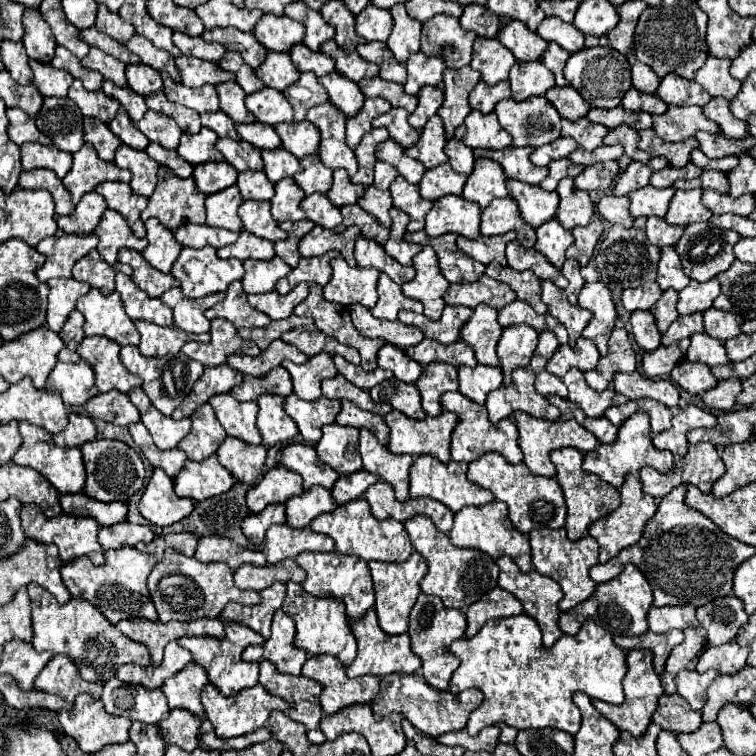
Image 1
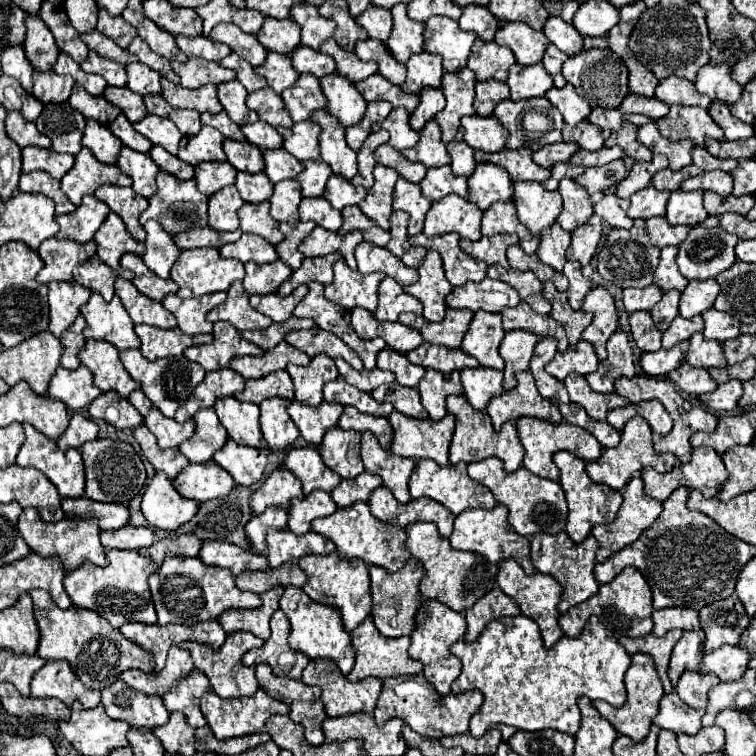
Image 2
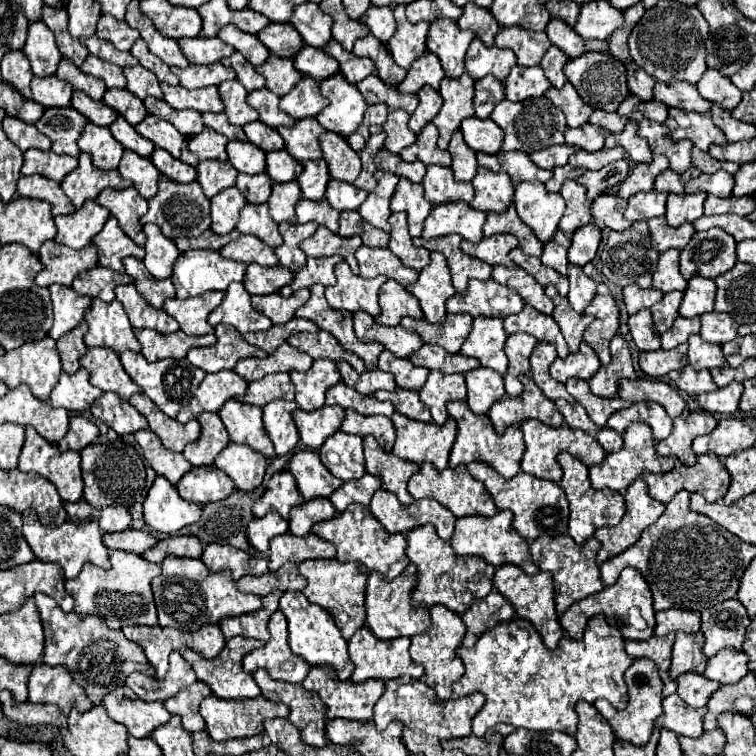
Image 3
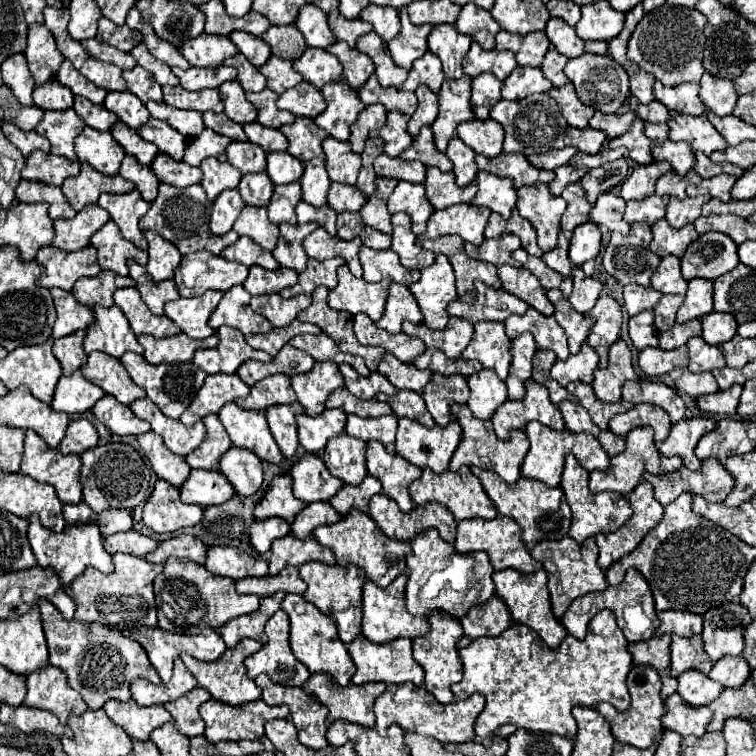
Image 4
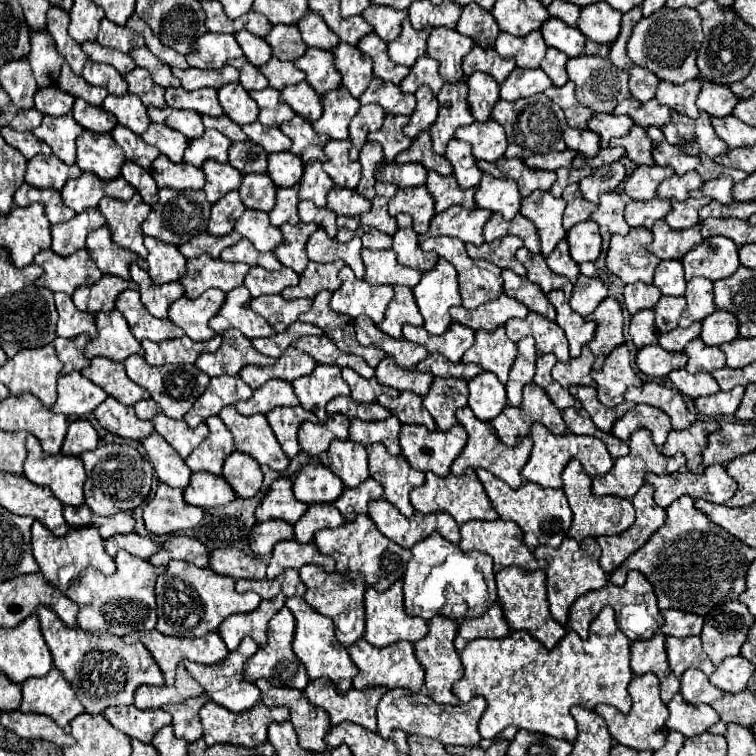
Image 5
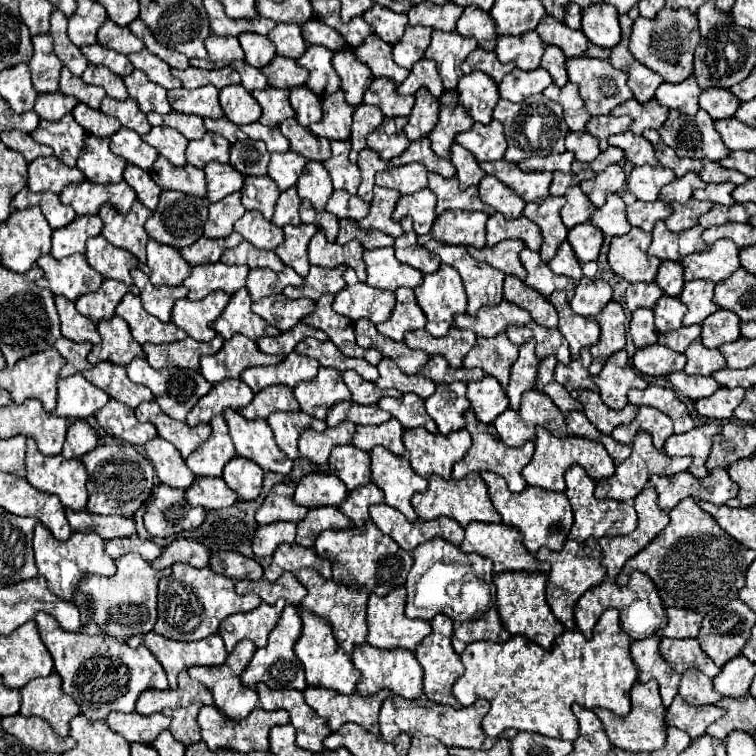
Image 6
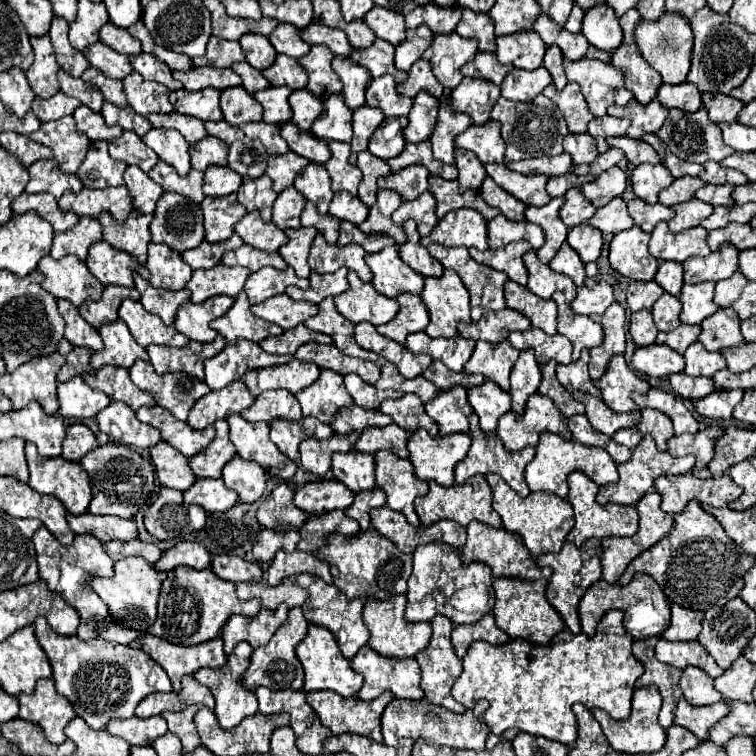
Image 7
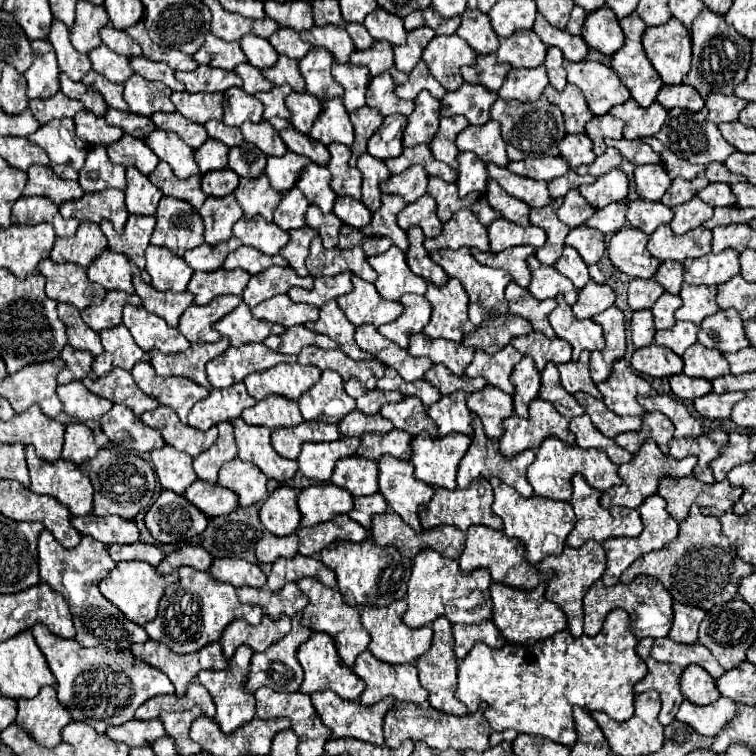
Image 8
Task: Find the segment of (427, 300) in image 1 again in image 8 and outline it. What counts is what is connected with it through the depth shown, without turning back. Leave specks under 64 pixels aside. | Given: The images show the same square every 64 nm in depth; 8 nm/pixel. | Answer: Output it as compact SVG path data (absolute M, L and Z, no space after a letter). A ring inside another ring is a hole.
M450 280L444 288L430 284L426 298L432 304L432 318L424 328L426 336L462 342L476 330L468 320L468 294L460 282Z

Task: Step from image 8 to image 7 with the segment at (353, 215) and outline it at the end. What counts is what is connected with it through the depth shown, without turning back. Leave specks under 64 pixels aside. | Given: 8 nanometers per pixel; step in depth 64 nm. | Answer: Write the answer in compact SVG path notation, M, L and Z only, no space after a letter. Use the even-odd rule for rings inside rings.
M338 192L330 204L330 214L340 218L340 220L346 220L346 222L352 222L352 224L362 224L368 216L368 206L360 202L360 198L348 194L348 192Z

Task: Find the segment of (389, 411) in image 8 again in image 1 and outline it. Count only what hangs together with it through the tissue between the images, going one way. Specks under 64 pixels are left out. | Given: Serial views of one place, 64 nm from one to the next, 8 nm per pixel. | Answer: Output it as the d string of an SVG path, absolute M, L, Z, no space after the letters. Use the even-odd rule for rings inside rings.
M396 378L386 380L384 384L378 384L376 388L370 390L372 400L376 402L388 402L392 404L394 410L400 410L402 414L410 418L424 418L426 412L420 406L420 394L418 388L412 384L404 384Z

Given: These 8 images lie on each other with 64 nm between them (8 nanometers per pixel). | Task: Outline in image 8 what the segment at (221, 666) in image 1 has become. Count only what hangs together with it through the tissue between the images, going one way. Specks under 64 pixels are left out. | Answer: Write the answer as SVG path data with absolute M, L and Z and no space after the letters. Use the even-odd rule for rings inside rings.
M240 646L236 650L236 654L232 656L230 660L230 666L222 672L214 672L214 670L202 670L198 672L198 680L200 684L212 694L212 698L216 700L216 722L220 726L220 730L224 734L230 734L234 732L236 728L248 724L254 714L256 714L256 700L254 700L254 694L248 694L244 692L244 684L246 684L246 678L248 678L248 672L250 672L250 658L252 658L252 648L248 646Z

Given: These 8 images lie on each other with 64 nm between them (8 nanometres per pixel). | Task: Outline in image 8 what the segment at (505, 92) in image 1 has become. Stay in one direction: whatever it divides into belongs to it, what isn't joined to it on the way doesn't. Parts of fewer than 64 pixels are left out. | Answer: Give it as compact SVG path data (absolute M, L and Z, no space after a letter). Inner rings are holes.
M464 82L456 92L448 92L442 100L442 116L464 116L470 124L486 124L490 120L490 106L496 98L498 94Z

